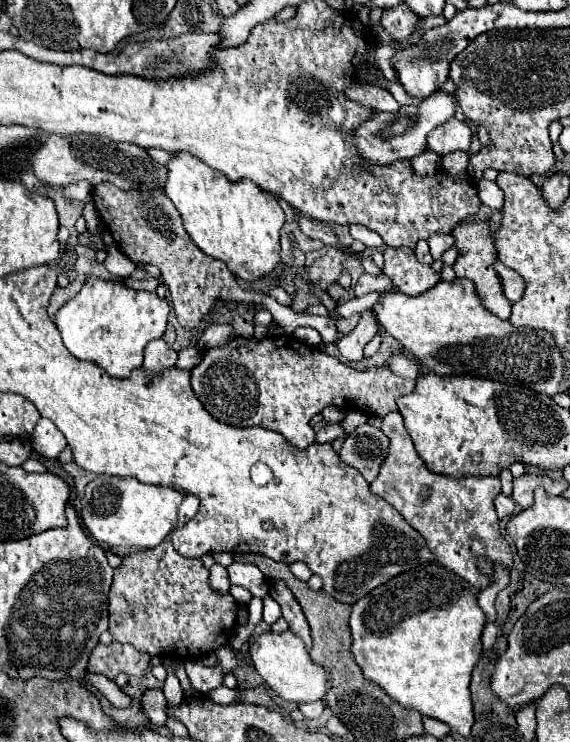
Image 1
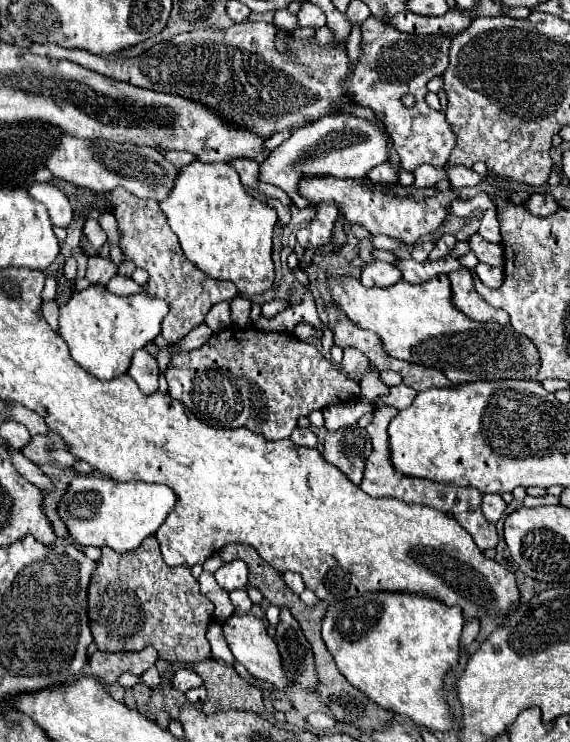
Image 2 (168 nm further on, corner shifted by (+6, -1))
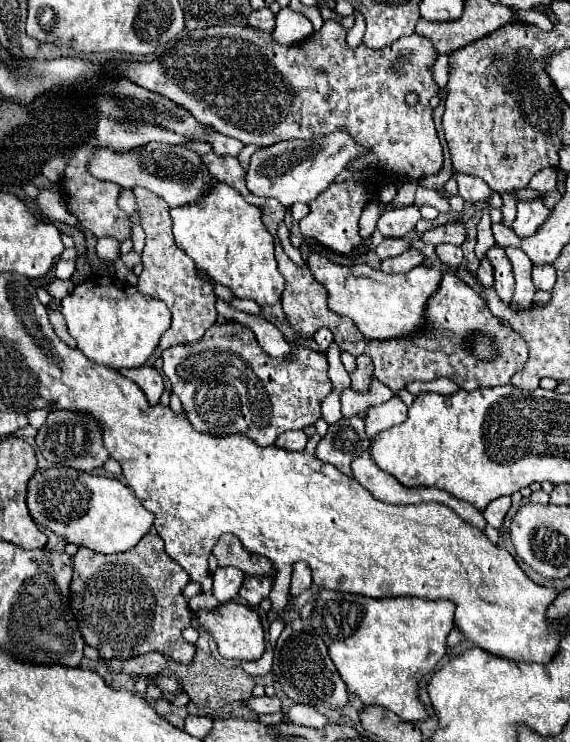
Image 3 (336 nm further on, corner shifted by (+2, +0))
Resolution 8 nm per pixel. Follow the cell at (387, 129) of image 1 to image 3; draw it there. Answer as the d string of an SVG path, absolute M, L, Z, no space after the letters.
M344 131L332 135L318 135L308 141L282 141L278 145L262 147L250 157L246 185L250 193L258 197L274 197L284 207L290 207L298 201L308 203L310 199L316 199L334 181L334 177L362 153L362 147L358 147L354 139Z

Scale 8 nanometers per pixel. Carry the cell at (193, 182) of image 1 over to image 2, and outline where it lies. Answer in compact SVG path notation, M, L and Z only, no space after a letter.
M198 160L182 166L170 196L160 202L160 208L168 216L168 224L178 236L184 254L208 276L230 280L242 294L250 296L272 288L272 230L278 220L276 210L252 198L232 166L204 164Z

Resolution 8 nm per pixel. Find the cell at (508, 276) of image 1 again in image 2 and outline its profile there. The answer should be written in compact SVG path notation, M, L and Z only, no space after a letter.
M478 264L476 274L488 288L500 288L504 284L504 270L502 268L494 268L494 266L488 266L488 264Z

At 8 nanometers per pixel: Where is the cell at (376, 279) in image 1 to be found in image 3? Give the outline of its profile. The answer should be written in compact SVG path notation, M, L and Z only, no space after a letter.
M410 249L398 257L390 257L390 259L384 259L382 261L382 267L380 271L384 273L408 273L412 267L420 265L424 261L422 253L418 249Z

